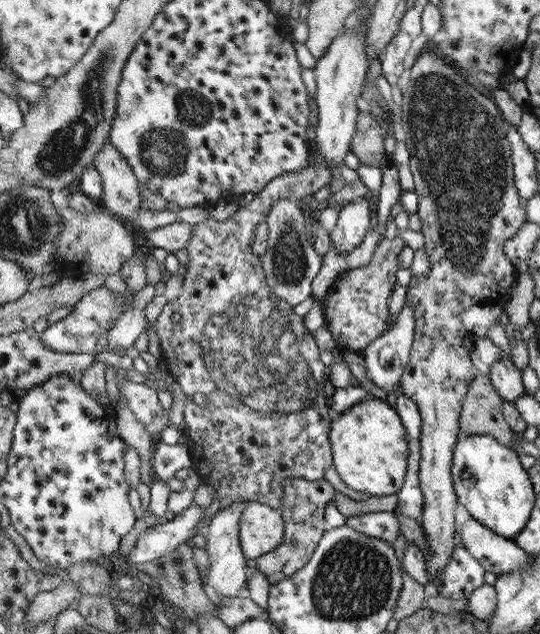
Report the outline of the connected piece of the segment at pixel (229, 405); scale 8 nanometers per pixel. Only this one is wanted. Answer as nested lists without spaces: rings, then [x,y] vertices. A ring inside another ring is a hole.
[[[312,147],[312,152],[315,156],[311,157],[310,165],[307,169],[301,170],[299,173],[287,173],[283,176],[271,180],[262,193],[256,194],[253,201],[247,205],[241,206],[238,211],[225,221],[217,221],[210,217],[208,220],[203,220],[194,226],[194,234],[191,241],[186,247],[189,256],[187,264],[187,274],[182,281],[182,289],[179,297],[174,302],[166,302],[160,315],[156,319],[154,327],[161,342],[163,352],[162,361],[166,364],[166,368],[170,375],[179,383],[182,390],[188,396],[185,402],[185,423],[187,431],[187,445],[191,450],[192,465],[195,471],[201,475],[201,481],[211,485],[214,489],[214,499],[220,499],[221,507],[230,507],[238,501],[259,501],[265,502],[269,506],[273,506],[279,510],[284,504],[284,481],[288,477],[305,478],[307,481],[317,481],[323,479],[325,470],[333,463],[333,446],[330,442],[330,431],[332,428],[331,419],[329,419],[329,407],[325,401],[325,365],[319,359],[319,348],[315,345],[313,335],[305,329],[304,319],[295,314],[294,308],[285,300],[282,300],[272,289],[267,287],[265,283],[266,275],[263,275],[263,267],[259,257],[253,255],[251,251],[251,241],[254,241],[254,233],[257,231],[257,225],[267,221],[269,214],[275,207],[277,201],[296,201],[306,196],[311,196],[329,184],[331,179],[331,170],[327,160],[323,155],[317,154],[315,147]],[[223,239],[225,239],[225,255],[249,255],[249,257],[223,257]],[[195,393],[202,393],[207,399],[205,407],[199,407],[191,400],[191,396]]]

